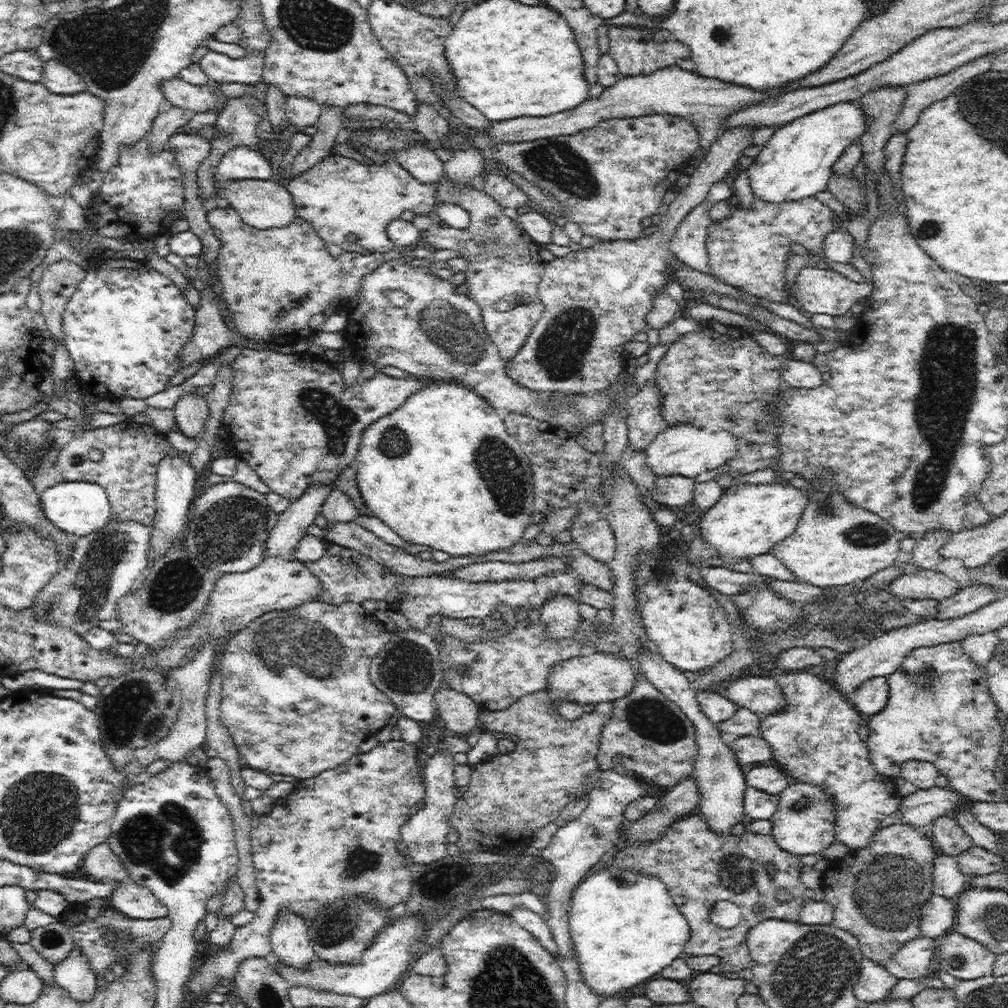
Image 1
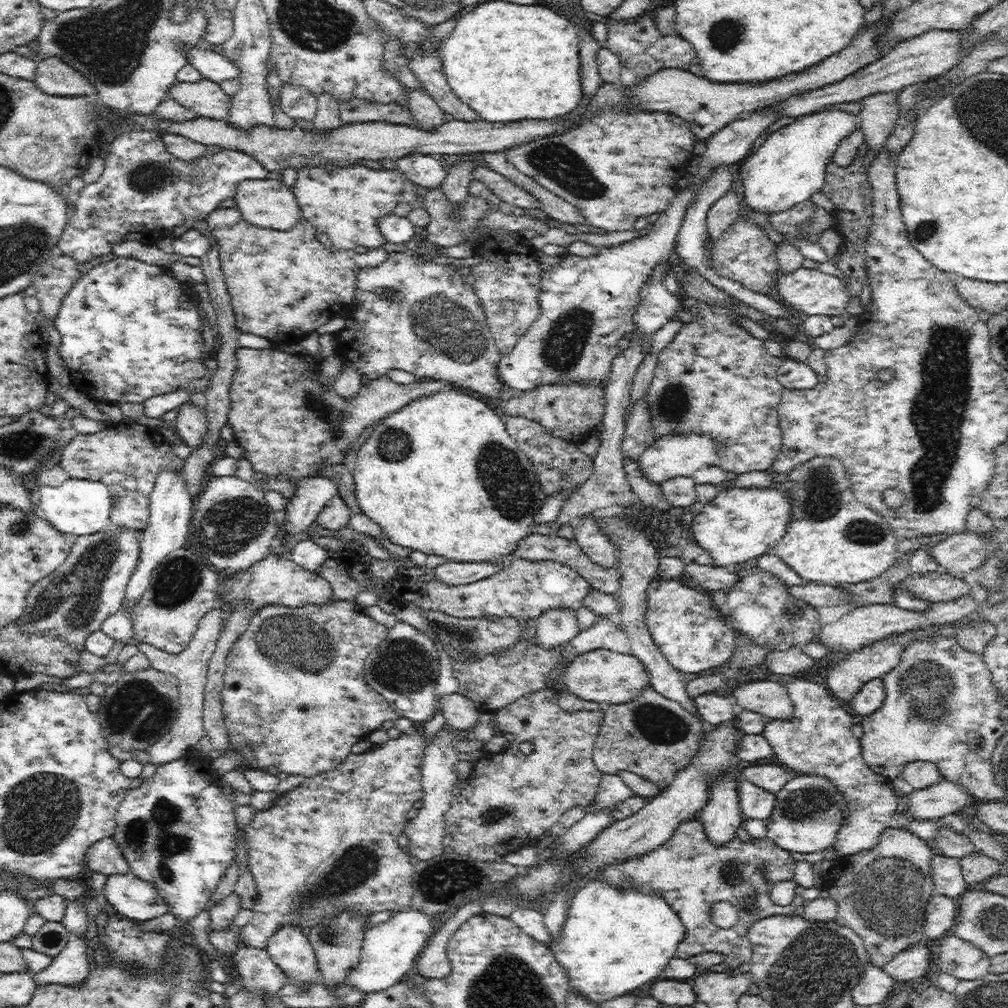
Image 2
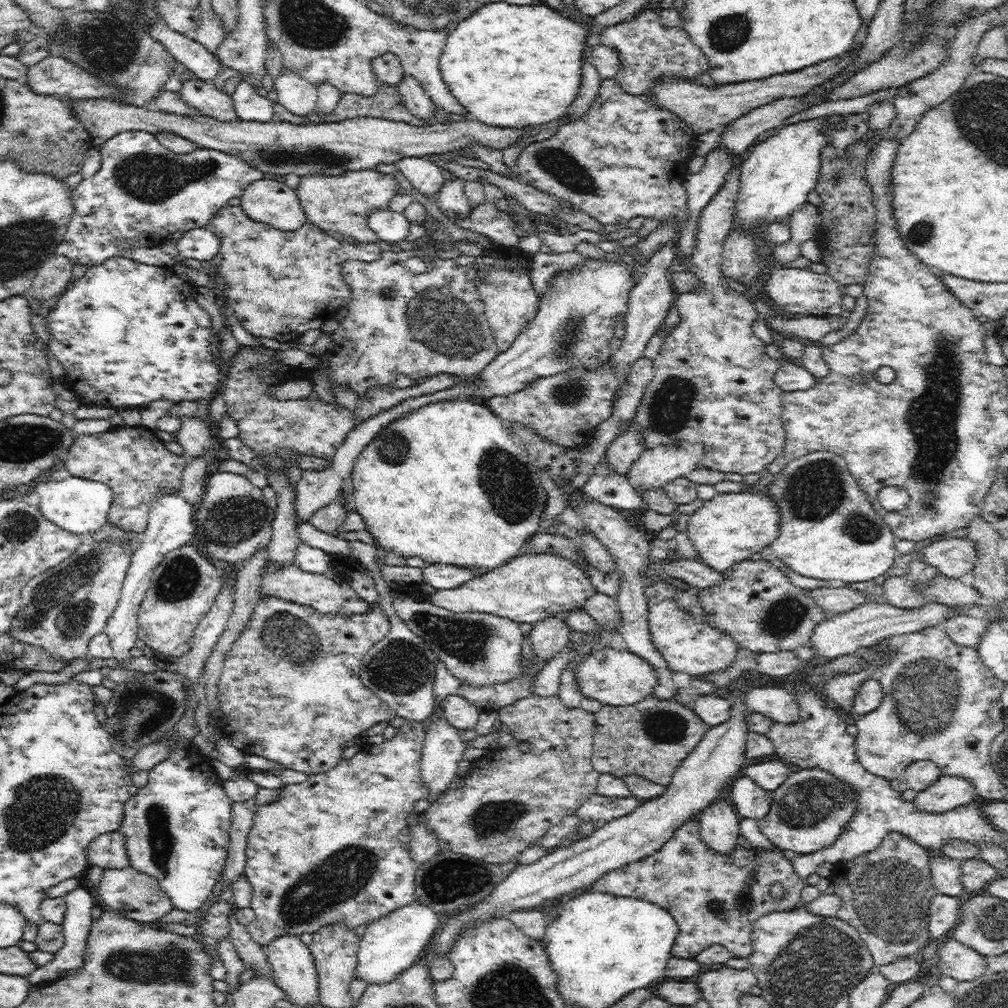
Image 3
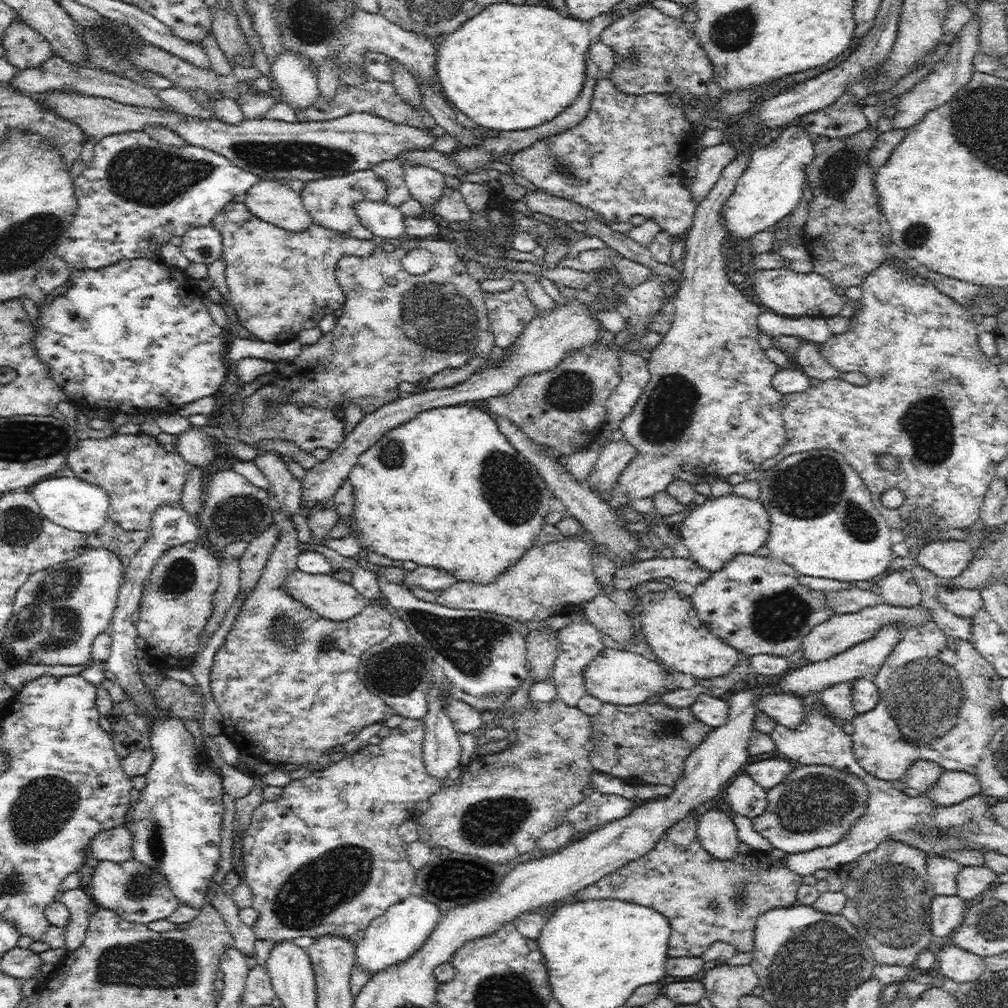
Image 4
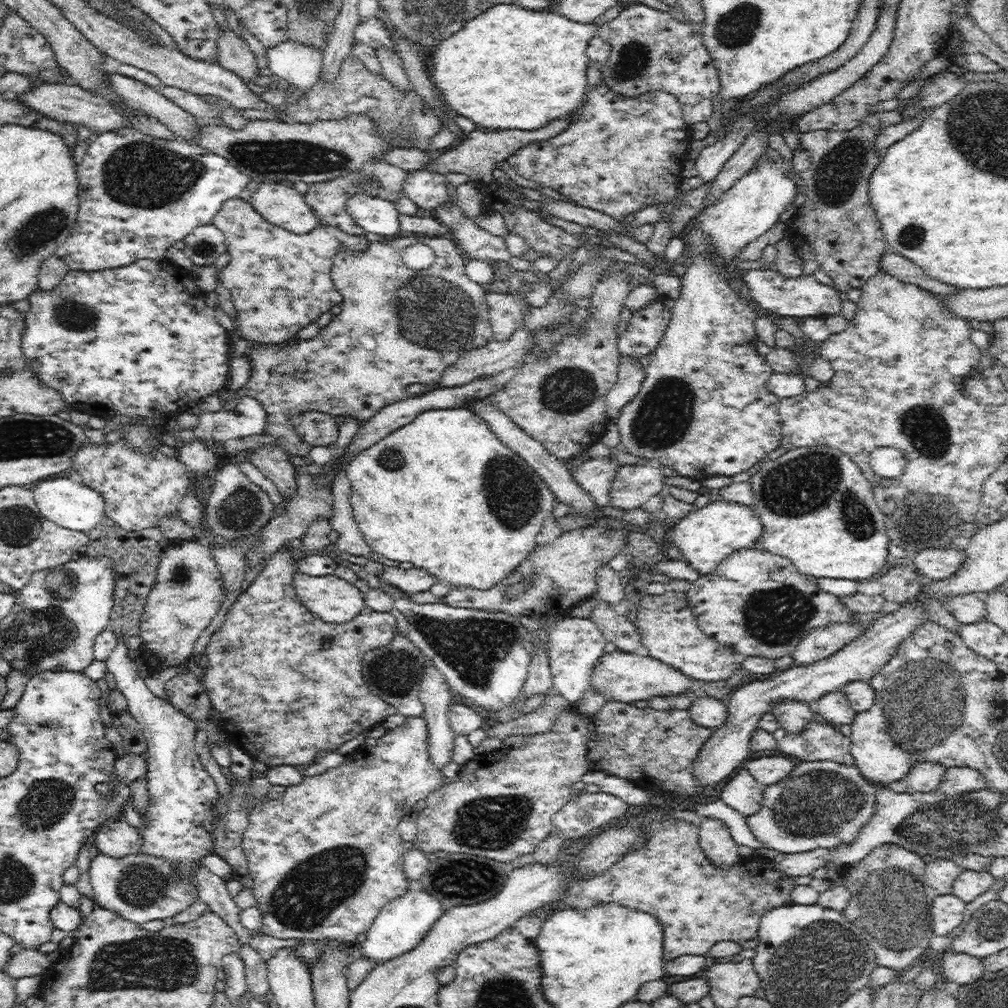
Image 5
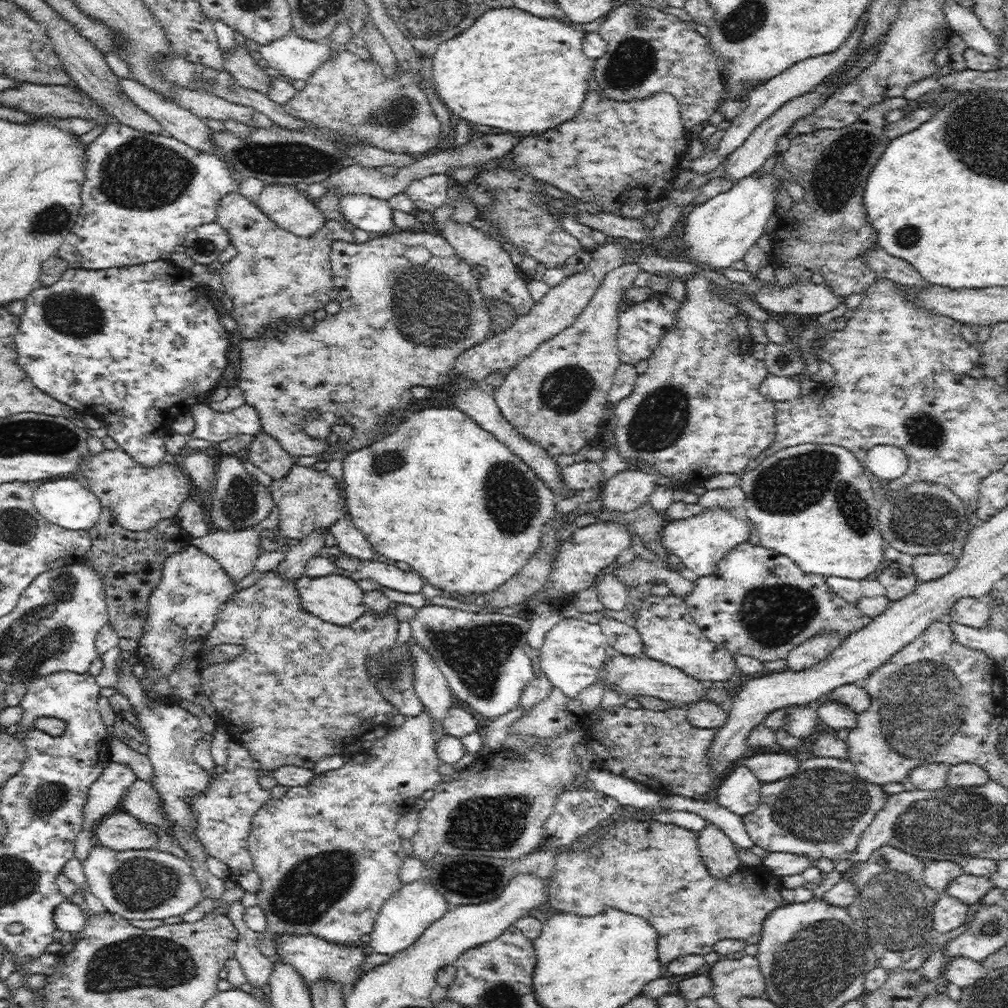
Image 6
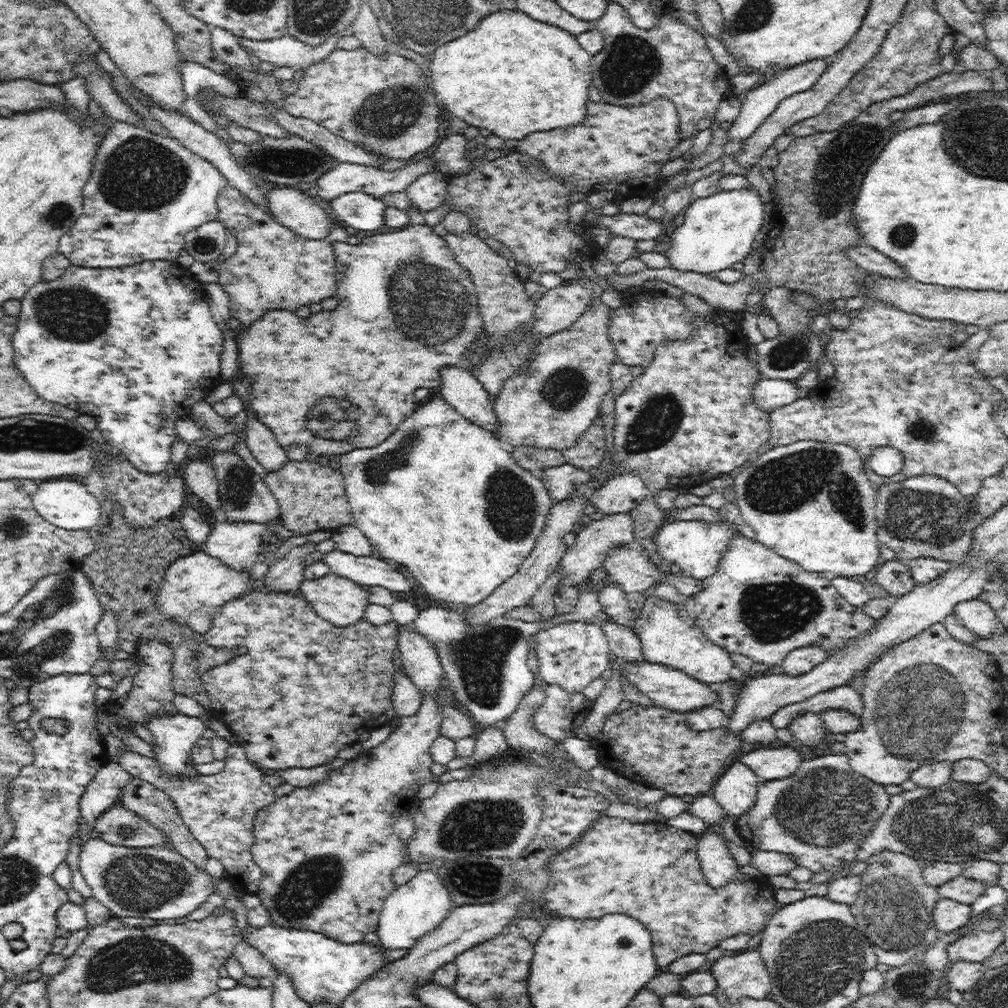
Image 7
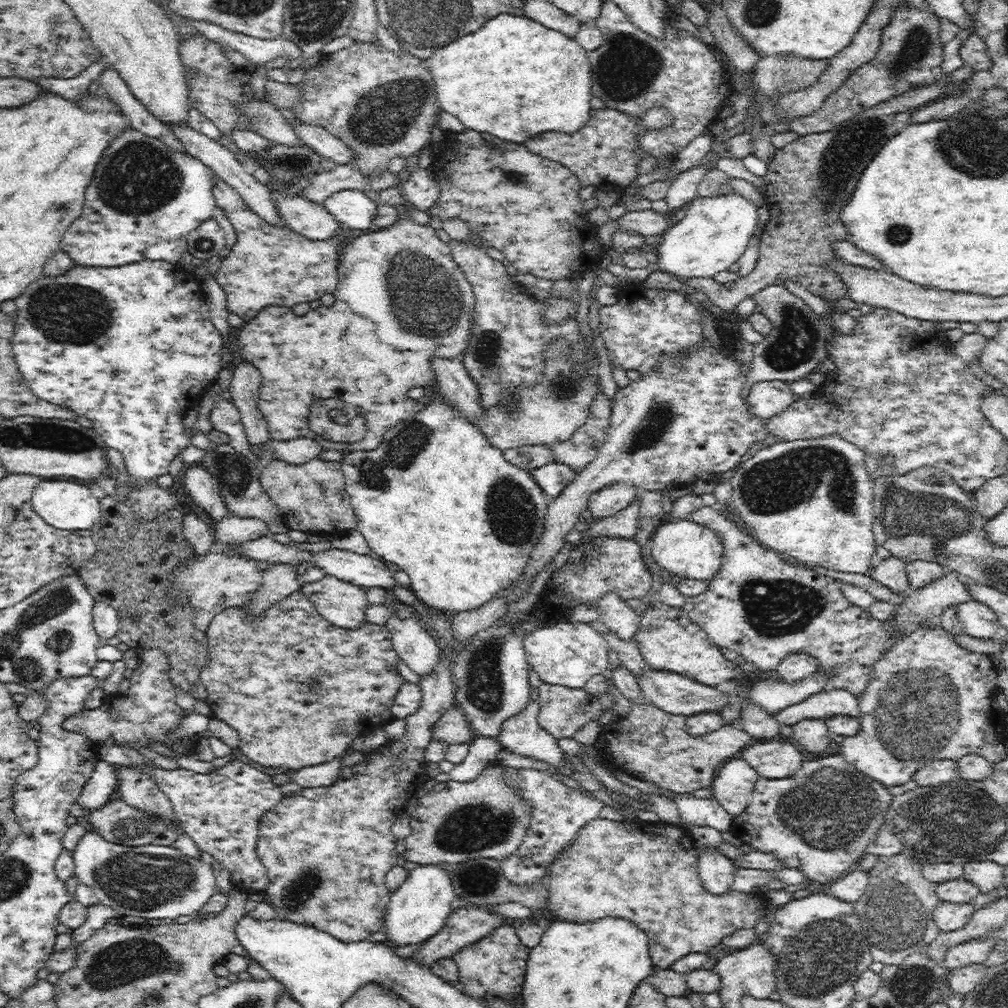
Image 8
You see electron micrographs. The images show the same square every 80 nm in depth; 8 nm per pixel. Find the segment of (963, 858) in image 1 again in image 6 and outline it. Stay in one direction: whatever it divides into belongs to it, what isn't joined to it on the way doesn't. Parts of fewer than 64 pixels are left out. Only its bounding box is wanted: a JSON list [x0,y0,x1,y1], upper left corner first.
[945,872,994,905]

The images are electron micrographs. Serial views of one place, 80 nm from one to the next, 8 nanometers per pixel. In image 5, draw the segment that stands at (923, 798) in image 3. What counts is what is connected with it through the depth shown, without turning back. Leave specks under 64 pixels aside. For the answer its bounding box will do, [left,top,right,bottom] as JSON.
[937,766,985,798]

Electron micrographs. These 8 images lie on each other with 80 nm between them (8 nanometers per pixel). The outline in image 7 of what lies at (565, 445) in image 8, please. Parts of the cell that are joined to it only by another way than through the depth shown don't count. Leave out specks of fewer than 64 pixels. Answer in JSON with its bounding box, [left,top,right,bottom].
[562,411,606,471]

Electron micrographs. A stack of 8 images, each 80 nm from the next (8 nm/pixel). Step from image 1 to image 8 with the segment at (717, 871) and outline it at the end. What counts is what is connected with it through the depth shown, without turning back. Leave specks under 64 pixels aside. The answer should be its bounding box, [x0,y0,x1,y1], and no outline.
[545,818,773,969]

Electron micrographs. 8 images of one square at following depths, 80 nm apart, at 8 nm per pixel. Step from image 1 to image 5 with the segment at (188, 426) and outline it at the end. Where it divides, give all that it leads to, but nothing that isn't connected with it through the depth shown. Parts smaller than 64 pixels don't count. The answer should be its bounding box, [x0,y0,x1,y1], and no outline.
[176,440,218,477]

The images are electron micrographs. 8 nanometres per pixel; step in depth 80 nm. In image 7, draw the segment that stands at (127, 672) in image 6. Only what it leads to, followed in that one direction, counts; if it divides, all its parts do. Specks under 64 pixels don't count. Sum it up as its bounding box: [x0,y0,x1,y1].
[147,712,206,776]

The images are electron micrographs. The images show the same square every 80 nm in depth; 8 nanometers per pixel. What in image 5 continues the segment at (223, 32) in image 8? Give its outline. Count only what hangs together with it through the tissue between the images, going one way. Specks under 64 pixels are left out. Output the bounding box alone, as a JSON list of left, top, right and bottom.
[266,38,325,90]

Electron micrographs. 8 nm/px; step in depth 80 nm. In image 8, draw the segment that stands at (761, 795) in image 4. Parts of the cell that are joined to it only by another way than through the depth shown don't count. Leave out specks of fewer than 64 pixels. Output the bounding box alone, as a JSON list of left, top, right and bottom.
[712,756,759,816]

